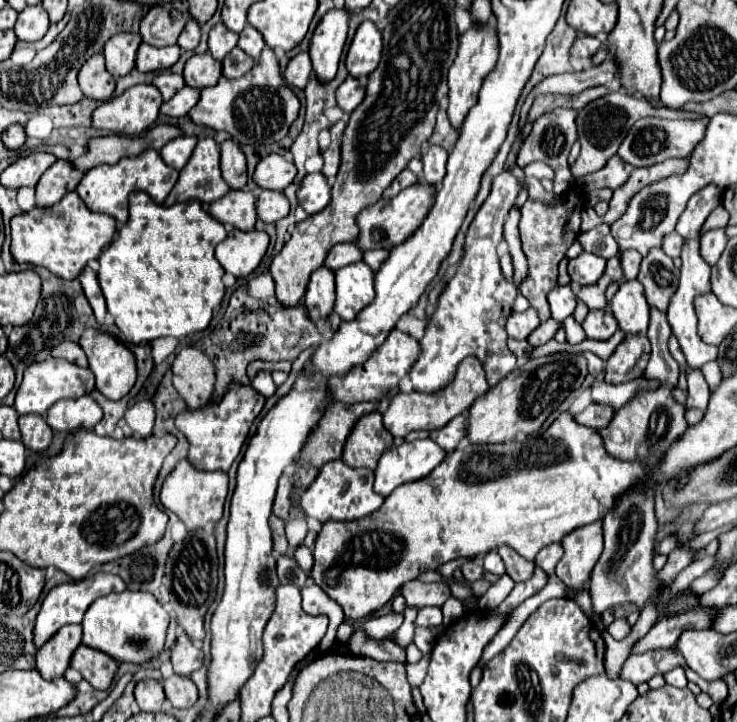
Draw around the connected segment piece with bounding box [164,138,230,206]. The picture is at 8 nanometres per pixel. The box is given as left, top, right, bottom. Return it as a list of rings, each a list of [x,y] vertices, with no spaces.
[[[200,138],[188,164],[182,168],[176,186],[166,198],[164,206],[184,200],[214,202],[222,198],[230,186],[220,174],[220,146],[214,138]]]

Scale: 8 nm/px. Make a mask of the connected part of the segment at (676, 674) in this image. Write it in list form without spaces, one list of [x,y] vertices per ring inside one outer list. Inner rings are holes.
[[[676,666],[676,668],[672,668],[670,672],[666,672],[664,678],[666,678],[668,684],[672,684],[672,686],[676,686],[676,688],[684,688],[684,686],[688,684],[688,680],[686,680],[686,672],[684,672],[682,666],[680,666],[680,668]]]

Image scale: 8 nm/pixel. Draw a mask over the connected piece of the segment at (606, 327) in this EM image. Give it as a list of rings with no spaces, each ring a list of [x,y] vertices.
[[[604,308],[604,310],[590,310],[586,320],[582,322],[582,328],[584,328],[586,336],[592,340],[608,340],[618,330],[618,324],[616,324],[616,318],[612,316],[612,312],[608,308]]]

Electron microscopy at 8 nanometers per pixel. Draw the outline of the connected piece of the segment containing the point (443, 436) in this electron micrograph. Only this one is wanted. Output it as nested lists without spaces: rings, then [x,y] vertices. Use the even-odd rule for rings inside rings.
[[[466,412],[456,416],[454,420],[450,420],[444,428],[436,430],[436,442],[444,450],[454,450],[458,446],[458,442],[464,438],[464,432],[466,432]]]

